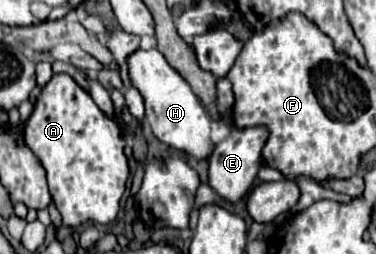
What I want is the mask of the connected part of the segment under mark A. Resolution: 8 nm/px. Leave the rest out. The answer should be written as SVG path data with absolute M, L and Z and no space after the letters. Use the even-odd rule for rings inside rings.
M55 74L41 90L33 114L25 124L25 144L41 160L47 172L49 192L63 216L65 226L77 228L89 220L109 224L117 218L129 166L123 154L125 140L121 138L119 126L119 112L125 106L125 100L119 90L113 90L111 98L117 114L115 118L105 118L105 114L97 110L93 98L89 98L89 94L81 90L73 78L67 74Z

